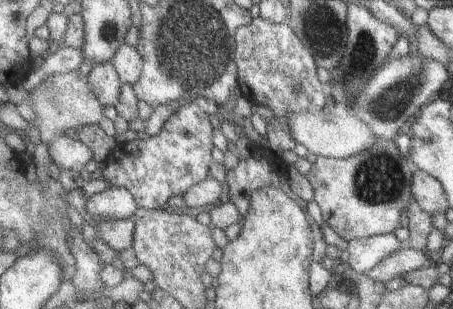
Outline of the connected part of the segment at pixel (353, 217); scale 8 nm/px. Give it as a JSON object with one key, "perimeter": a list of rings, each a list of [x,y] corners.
{"perimeter":[[[377,137],[366,150],[353,156],[336,159],[335,157],[317,156],[306,178],[314,192],[314,201],[322,210],[322,219],[338,236],[345,241],[367,238],[375,235],[394,233],[401,228],[402,212],[410,206],[413,195],[412,176],[416,166],[402,155],[392,139]]]}

